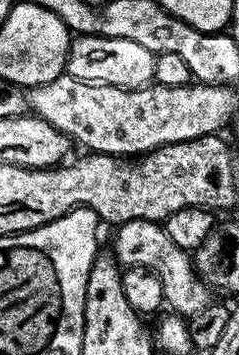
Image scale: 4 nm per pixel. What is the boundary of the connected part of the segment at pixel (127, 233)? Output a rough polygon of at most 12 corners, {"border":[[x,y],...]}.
{"border":[[120,223],[112,257],[154,270],[165,306],[188,316],[211,290],[162,223]]}

